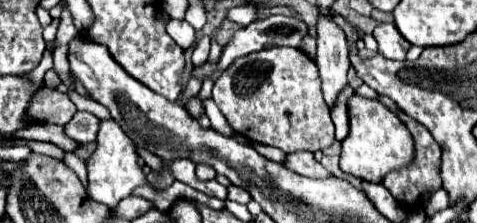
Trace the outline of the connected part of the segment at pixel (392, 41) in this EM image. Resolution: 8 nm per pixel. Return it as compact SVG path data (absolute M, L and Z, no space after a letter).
M379 23L373 31L373 37L379 43L379 53L385 59L395 59L395 61L403 61L405 53L409 51L411 43L407 43L399 31L395 29L393 23Z

